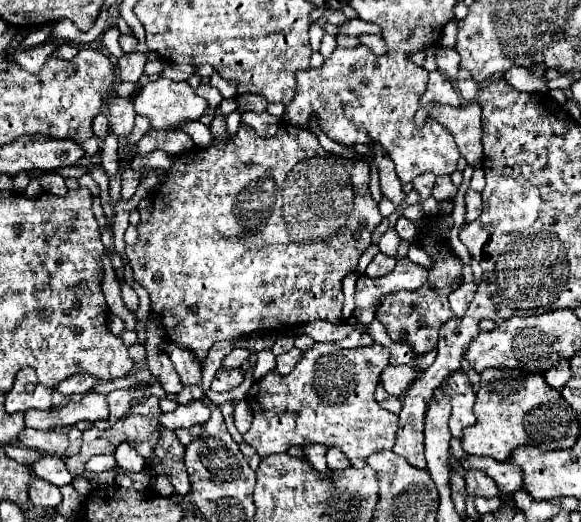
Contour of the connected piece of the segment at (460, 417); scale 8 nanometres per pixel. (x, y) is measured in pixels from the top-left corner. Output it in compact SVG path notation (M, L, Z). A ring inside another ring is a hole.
M454 371L448 381L442 385L444 393L448 393L452 397L452 415L450 415L450 431L452 437L462 439L462 429L474 425L476 417L474 417L474 391L470 387L470 381L466 377L464 371Z

